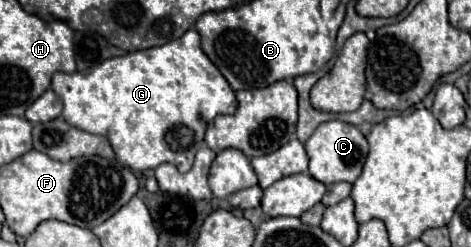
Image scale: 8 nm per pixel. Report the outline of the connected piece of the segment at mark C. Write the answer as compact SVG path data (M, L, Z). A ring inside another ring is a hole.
M330 120L320 124L304 146L310 158L310 168L308 168L310 176L316 178L318 182L324 182L326 186L334 182L356 182L368 156L368 142L364 134L356 126L340 120Z

